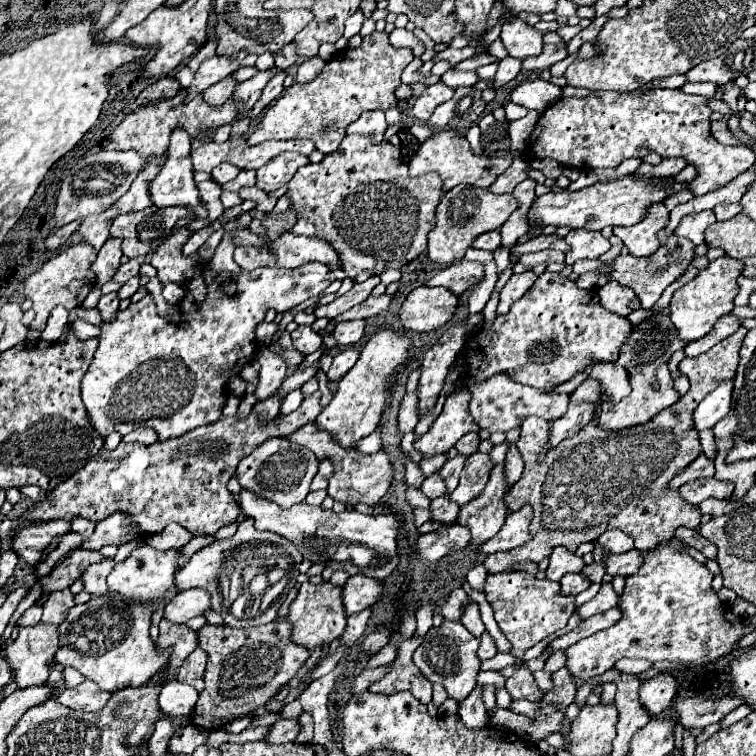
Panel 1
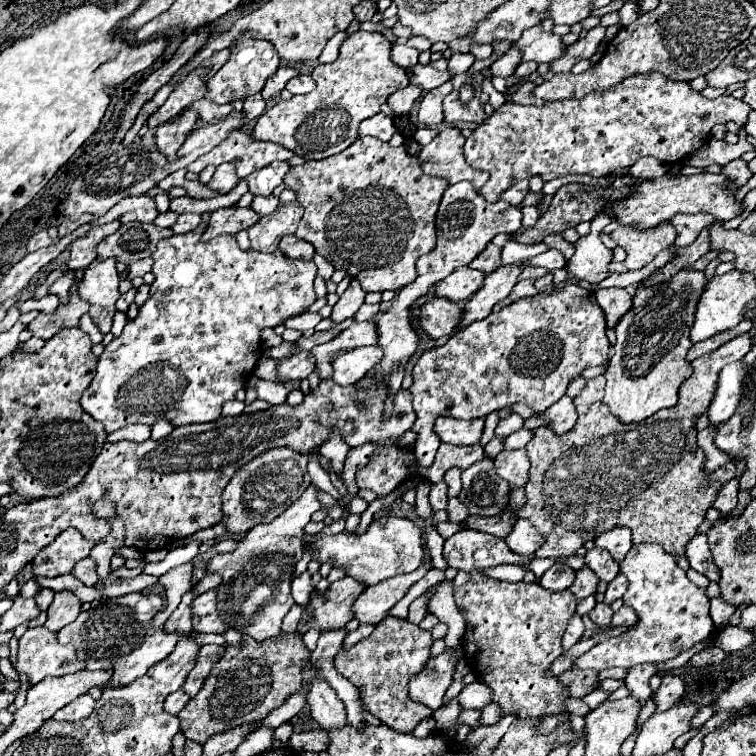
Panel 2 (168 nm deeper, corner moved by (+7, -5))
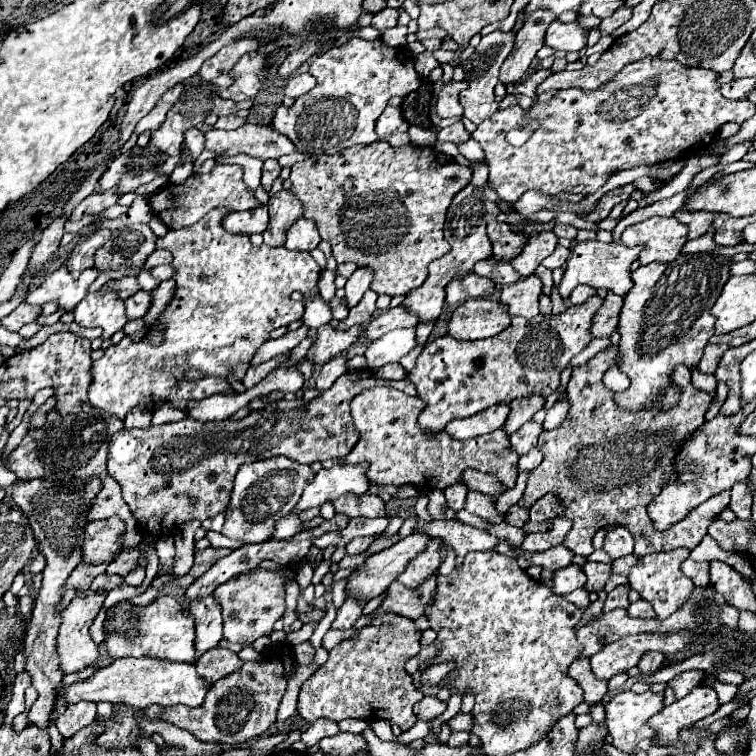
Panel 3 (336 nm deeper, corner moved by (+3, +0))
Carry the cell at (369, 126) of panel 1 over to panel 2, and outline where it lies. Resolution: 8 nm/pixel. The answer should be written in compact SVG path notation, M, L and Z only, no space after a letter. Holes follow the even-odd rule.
M377 113L377 115L361 121L361 125L359 125L359 135L371 135L371 137L377 137L379 141L389 141L393 133L395 133L393 119L387 117L385 113Z

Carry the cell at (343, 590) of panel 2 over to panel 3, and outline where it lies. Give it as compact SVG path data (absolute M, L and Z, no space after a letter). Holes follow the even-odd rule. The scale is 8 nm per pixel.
M415 532L395 546L369 556L367 562L351 574L347 592L361 592L361 596L365 596L365 602L383 594L389 584L395 582L397 576L407 568L407 564L427 548L427 542L427 534Z

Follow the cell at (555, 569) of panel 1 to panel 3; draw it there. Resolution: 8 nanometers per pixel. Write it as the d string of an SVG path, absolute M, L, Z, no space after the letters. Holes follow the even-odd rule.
M571 564L569 568L557 570L557 572L553 574L553 582L555 582L553 592L563 596L563 594L569 594L569 592L573 592L573 590L577 590L577 588L583 588L585 582L587 582L587 576L585 576L585 572L583 572L581 566Z

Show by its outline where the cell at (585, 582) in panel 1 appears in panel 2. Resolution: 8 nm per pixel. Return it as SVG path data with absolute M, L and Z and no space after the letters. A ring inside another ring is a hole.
M583 567L583 569L579 569L577 579L569 587L569 591L575 595L575 599L585 599L595 593L597 583L599 583L599 579L595 577L595 573L589 567Z

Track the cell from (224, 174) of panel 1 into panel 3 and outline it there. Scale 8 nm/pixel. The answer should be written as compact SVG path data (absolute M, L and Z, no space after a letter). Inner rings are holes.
M215 164L215 168L209 174L195 174L187 178L183 184L163 186L159 192L149 196L149 206L153 210L153 216L157 216L169 230L177 230L177 228L195 224L213 208L225 206L231 210L251 210L251 208L257 208L259 202L255 200L253 192L245 186L241 166Z

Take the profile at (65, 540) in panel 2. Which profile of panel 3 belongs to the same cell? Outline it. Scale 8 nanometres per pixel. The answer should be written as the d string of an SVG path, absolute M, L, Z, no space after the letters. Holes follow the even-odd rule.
M117 516L109 520L95 520L87 526L85 534L85 560L83 562L101 562L113 560L121 550L121 536L125 532L125 522Z

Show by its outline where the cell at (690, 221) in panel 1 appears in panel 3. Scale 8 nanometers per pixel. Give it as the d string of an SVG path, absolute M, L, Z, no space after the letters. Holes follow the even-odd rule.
M681 208L681 210L675 212L675 218L689 226L689 234L687 236L693 240L693 238L703 236L709 230L713 220L717 218L717 212L689 212L689 210Z

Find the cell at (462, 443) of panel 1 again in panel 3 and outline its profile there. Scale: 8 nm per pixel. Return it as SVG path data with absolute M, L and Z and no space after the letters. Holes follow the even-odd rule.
M369 388L359 392L351 401L351 415L361 440L345 458L347 464L369 462L369 480L373 484L411 484L423 488L439 488L445 490L461 482L461 476L467 468L495 474L507 488L513 488L517 482L517 460L519 454L511 450L509 436L503 428L469 438L455 440L445 430L435 436L421 430L417 424L419 414L423 412L425 402L417 396L405 396L395 388Z

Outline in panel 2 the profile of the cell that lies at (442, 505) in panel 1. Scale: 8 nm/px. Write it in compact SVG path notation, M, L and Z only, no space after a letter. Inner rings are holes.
M451 497L451 499L447 501L445 511L447 511L449 521L465 521L465 519L469 517L469 513L467 513L465 505L461 505L461 503L459 503L455 497Z

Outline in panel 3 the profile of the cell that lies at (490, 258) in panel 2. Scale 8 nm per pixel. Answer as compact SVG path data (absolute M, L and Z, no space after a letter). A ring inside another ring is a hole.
M481 260L475 270L475 274L483 276L483 278L489 278L493 280L495 284L501 284L501 286L509 286L509 284L515 284L521 276L519 272L509 264L509 262L497 262L497 260Z

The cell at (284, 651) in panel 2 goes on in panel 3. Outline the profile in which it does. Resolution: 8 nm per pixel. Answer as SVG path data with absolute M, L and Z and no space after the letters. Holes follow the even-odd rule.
M281 644L277 648L271 648L271 658L265 658L265 662L245 662L241 672L215 682L201 708L173 706L163 710L161 720L191 732L201 742L219 742L231 746L245 744L253 738L263 736L275 722L277 708L281 704L287 680L293 674L293 670L295 670L293 654L289 646L285 648Z

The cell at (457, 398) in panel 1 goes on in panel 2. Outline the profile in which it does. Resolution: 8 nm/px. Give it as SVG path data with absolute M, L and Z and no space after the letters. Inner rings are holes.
M437 417L433 431L439 435L443 443L453 445L475 445L483 433L483 419L453 419L453 417Z

